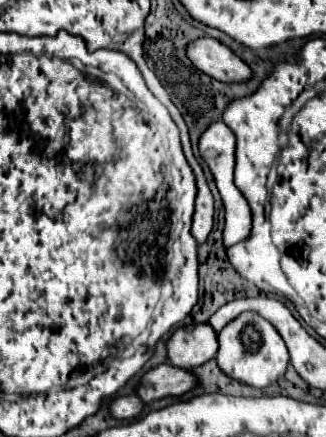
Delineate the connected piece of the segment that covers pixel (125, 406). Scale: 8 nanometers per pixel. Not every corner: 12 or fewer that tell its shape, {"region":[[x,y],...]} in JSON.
{"region":[[137,395],[117,397],[109,403],[115,419],[133,419],[143,403]]}

